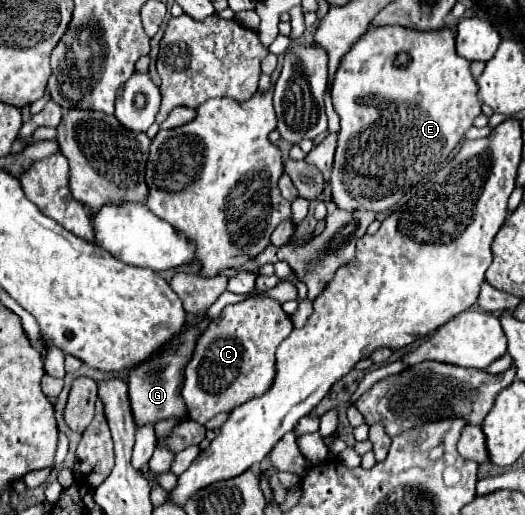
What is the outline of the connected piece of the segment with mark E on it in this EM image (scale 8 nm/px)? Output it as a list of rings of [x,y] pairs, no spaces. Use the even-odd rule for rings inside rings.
[[[402,27],[368,29],[358,43],[342,57],[334,75],[332,103],[340,115],[338,149],[330,177],[332,199],[340,209],[368,209],[382,213],[398,205],[404,195],[438,169],[454,151],[472,121],[480,115],[476,81],[470,75],[470,61],[462,59],[454,47],[450,29],[420,33]]]

